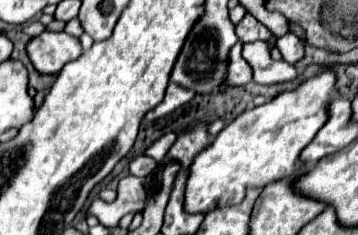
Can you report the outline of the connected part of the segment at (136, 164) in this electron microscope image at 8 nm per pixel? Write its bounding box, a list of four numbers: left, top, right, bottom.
[129,155,157,179]

